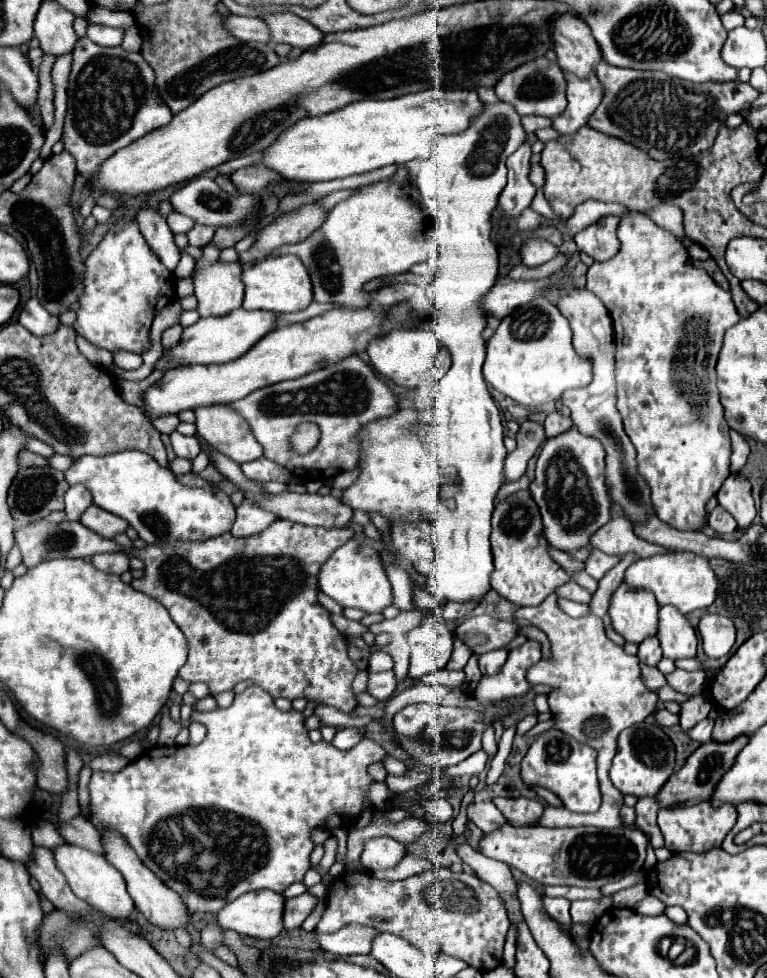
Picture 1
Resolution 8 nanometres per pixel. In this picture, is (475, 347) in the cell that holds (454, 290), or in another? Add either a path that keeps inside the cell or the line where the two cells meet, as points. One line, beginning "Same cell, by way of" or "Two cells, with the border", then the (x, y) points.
Same cell, by way of (464, 320)

